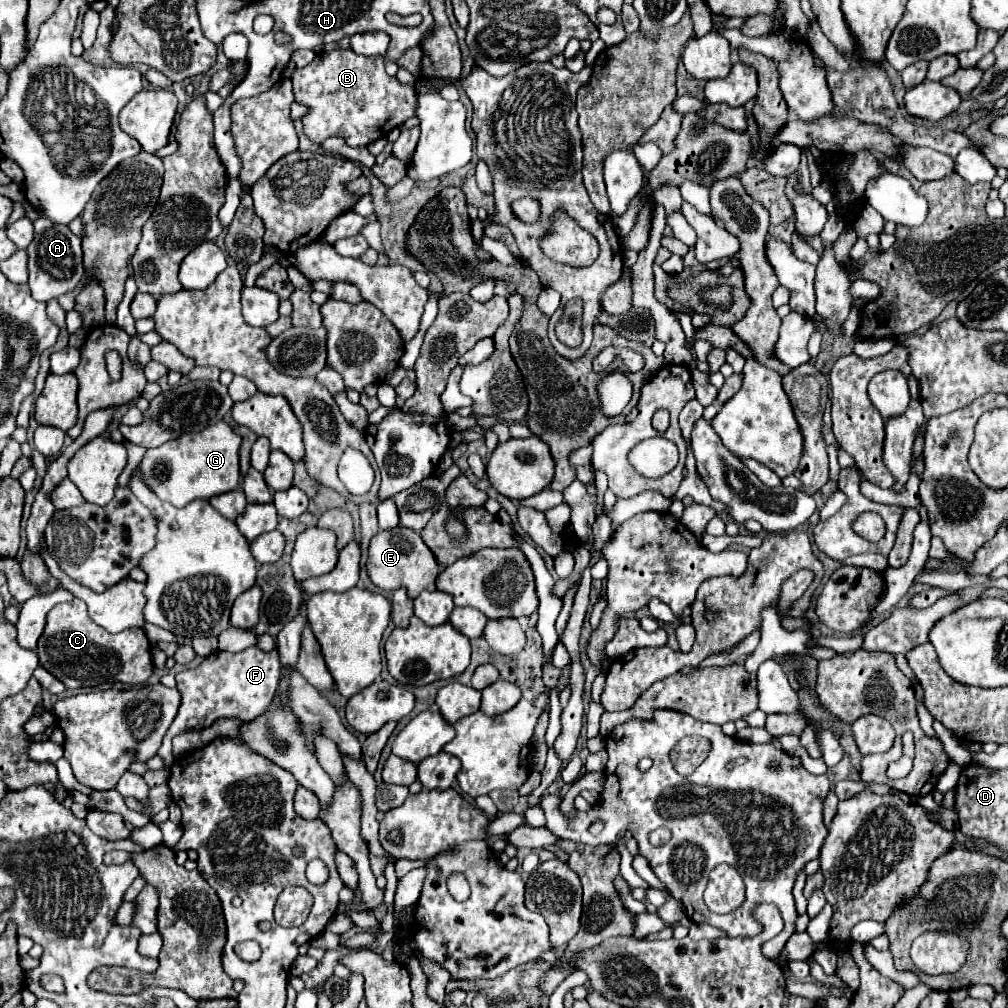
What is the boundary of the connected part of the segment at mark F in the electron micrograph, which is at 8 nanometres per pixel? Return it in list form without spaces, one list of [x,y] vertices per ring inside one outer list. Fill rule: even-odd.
[[[247,648],[237,654],[215,652],[207,656],[197,668],[181,670],[175,676],[177,690],[181,692],[181,706],[157,752],[157,755],[165,760],[163,769],[169,770],[175,761],[171,745],[175,734],[209,728],[219,718],[237,718],[249,722],[261,716],[261,712],[265,712],[265,708],[269,708],[269,704],[273,702],[273,694],[279,684],[279,674],[281,664],[277,650],[263,652],[259,648]]]

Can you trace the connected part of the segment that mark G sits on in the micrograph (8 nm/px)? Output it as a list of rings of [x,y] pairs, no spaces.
[[[227,422],[213,424],[201,432],[181,434],[163,446],[147,450],[141,460],[141,470],[147,484],[157,492],[157,496],[173,506],[185,506],[195,498],[209,500],[221,492],[229,492],[239,484],[239,446],[241,436],[233,432]]]

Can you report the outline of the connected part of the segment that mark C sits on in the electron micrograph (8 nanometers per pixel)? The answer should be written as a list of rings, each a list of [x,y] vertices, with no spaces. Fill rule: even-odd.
[[[79,598],[69,604],[57,604],[49,612],[45,632],[37,644],[37,656],[41,666],[69,688],[97,686],[103,682],[127,682],[139,686],[145,684],[153,672],[151,644],[143,628],[129,628],[127,632],[109,634],[91,622],[87,616],[87,606]]]

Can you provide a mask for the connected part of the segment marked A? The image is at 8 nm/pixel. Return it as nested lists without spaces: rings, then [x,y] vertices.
[[[47,218],[35,220],[35,238],[27,248],[29,254],[29,288],[37,302],[49,302],[63,294],[75,290],[81,282],[85,268],[83,268],[83,252],[81,252],[81,238],[75,236],[67,226],[53,224]]]

